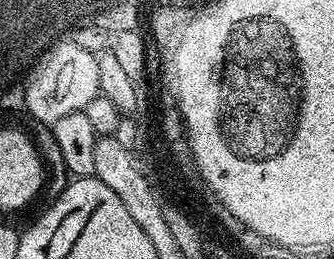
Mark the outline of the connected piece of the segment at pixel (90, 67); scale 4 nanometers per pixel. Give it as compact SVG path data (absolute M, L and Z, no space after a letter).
M67 46L57 49L49 57L48 62L35 76L34 84L30 84L29 94L25 97L24 109L46 127L53 126L56 119L64 119L64 115L72 115L86 110L88 103L99 95L100 75L97 74L97 59L93 52L82 46Z

